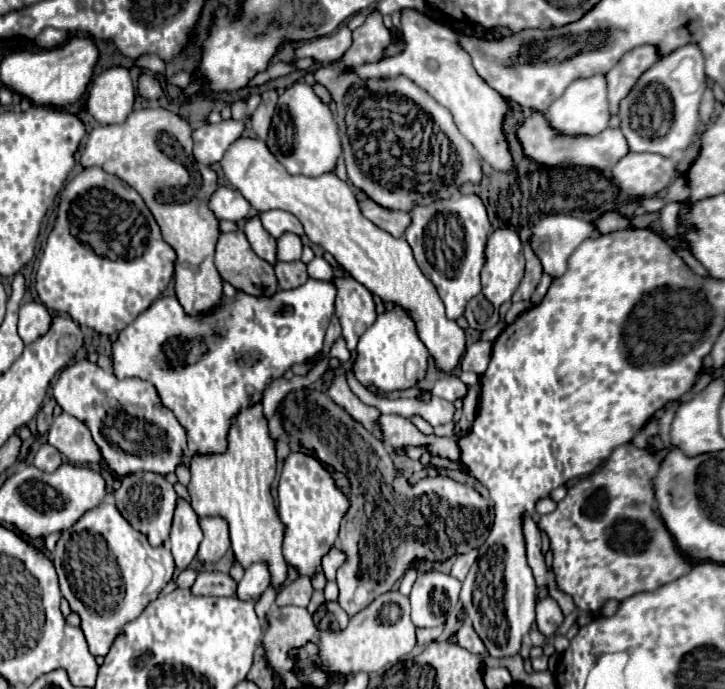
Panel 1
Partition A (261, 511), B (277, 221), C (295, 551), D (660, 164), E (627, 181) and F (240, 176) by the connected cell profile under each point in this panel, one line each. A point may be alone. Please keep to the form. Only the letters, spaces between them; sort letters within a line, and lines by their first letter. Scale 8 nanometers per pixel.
A
B
C
D E
F

